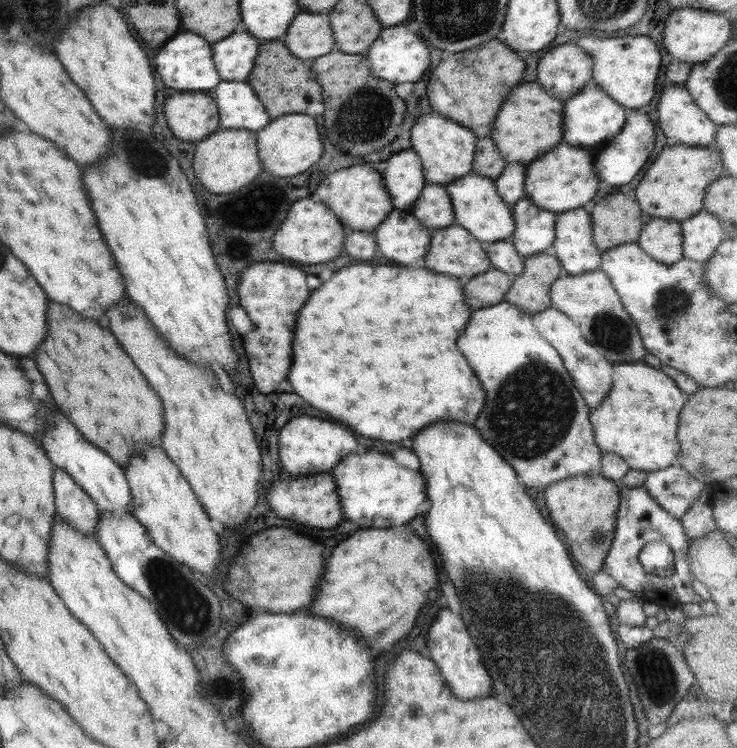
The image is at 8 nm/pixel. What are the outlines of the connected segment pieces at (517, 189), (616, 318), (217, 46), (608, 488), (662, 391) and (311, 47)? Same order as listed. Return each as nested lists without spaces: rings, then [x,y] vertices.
[[[507,164],[503,172],[492,181],[496,193],[508,208],[512,208],[517,200],[526,196],[524,191],[525,167]]]
[[[601,269],[590,270],[585,274],[569,276],[562,274],[553,284],[548,292],[552,307],[561,314],[569,317],[579,328],[583,338],[594,346],[603,358],[611,362],[641,362],[646,350],[642,345],[637,327],[624,311],[621,301],[615,289],[605,277]]]
[[[243,29],[233,30],[220,41],[210,43],[213,66],[221,81],[245,82],[249,71],[253,68],[254,58],[258,51],[257,42]]]
[[[573,476],[543,488],[544,505],[553,527],[563,534],[567,551],[584,577],[601,571],[602,562],[614,537],[619,504],[618,482],[603,476]]]
[[[613,364],[609,394],[589,412],[595,444],[602,452],[622,458],[629,469],[653,472],[675,464],[677,414],[685,398],[673,380],[660,369],[643,364]]]
[[[297,13],[289,23],[282,43],[295,57],[308,63],[335,49],[328,13]]]

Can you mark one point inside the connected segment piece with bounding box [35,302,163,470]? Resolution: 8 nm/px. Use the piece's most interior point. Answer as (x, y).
(93, 383)

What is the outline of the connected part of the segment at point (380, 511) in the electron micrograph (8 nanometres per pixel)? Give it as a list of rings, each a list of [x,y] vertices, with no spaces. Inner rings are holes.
[[[344,456],[328,473],[336,486],[343,520],[361,528],[391,528],[409,522],[415,508],[425,500],[424,480],[419,470],[407,469],[391,460],[391,456]]]

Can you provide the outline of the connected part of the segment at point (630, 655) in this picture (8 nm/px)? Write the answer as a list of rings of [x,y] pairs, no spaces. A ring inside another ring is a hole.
[[[653,637],[637,648],[627,649],[627,652],[623,654],[623,666],[625,666],[627,674],[631,676],[635,688],[637,688],[639,702],[643,706],[643,712],[647,714],[645,718],[651,724],[665,722],[667,716],[671,714],[673,706],[687,694],[689,686],[695,680],[691,676],[691,672],[687,670],[681,652],[677,650],[677,646],[669,642],[668,638],[661,639]]]

